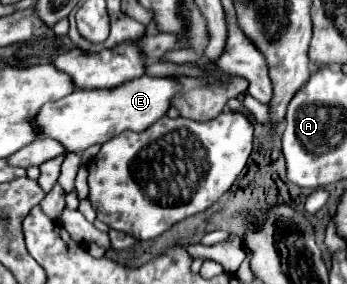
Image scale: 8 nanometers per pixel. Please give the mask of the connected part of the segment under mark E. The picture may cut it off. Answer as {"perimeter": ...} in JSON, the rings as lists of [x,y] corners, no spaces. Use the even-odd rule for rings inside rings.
{"perimeter":[[[142,76],[110,90],[74,90],[72,94],[48,102],[32,118],[32,126],[42,138],[52,138],[68,152],[84,152],[92,144],[104,144],[124,130],[140,132],[152,126],[170,108],[172,96],[180,92],[180,84],[172,78]]]}

